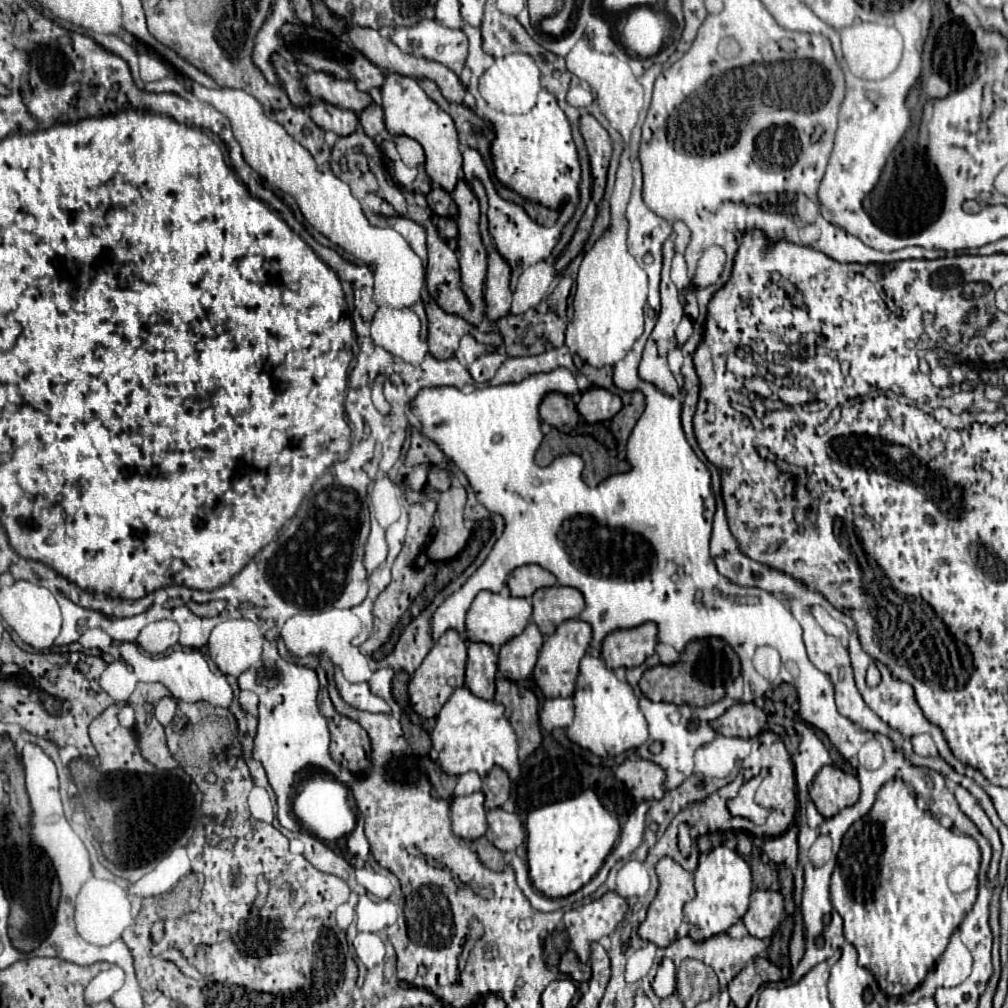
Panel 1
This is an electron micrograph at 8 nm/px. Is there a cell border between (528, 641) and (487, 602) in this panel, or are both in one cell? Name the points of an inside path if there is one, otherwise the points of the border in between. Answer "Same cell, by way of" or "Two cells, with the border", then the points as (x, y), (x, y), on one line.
Two cells, with the border (497, 650), (501, 646), (508, 644), (508, 641), (511, 641), (514, 637), (521, 635), (531, 622)

